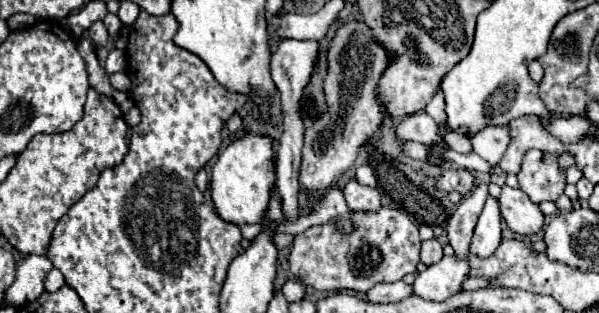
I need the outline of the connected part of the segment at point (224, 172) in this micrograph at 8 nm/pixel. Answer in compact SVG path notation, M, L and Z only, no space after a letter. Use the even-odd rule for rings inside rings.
M244 136L234 140L216 160L212 166L212 180L210 180L210 196L214 202L216 214L236 226L242 224L256 224L262 220L264 208L268 204L270 186L276 182L274 172L274 152L272 140L260 136Z

